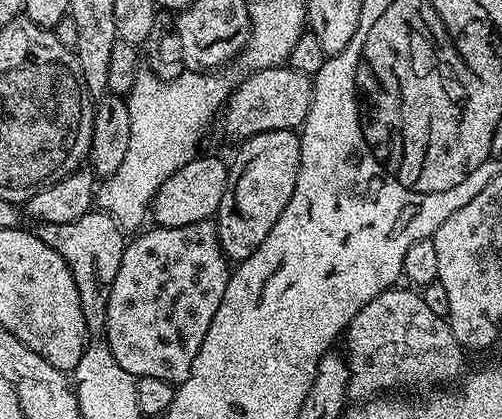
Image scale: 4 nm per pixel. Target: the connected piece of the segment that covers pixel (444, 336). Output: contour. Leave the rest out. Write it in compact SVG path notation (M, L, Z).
M393 286L388 291L378 294L378 298L371 300L348 323L346 329L346 340L348 336L346 359L349 375L347 395L353 401L363 402L377 394L391 393L388 392L391 388L412 387L432 390L437 386L451 385L461 375L460 367L464 364L466 352L460 347L458 338L454 338L452 327L448 325L447 319L434 314L434 310L428 309L424 297L419 291L408 286L400 287Z

